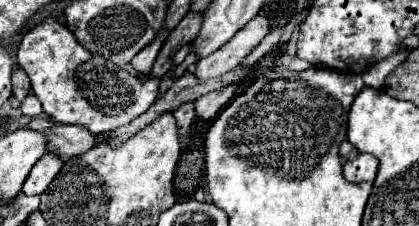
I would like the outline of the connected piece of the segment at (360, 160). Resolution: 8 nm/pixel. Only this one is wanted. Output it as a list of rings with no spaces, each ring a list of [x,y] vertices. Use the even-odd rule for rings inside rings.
[[[357,155],[353,161],[343,165],[343,175],[347,181],[375,181],[379,171],[379,159],[371,155]]]

